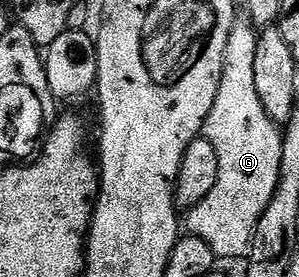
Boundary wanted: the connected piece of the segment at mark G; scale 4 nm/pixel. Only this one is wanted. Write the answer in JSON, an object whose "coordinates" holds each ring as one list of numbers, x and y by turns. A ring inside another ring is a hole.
{"coordinates":[[237,20,229,32,229,44,225,48,225,64,221,84,217,88,217,100,203,125,202,137,217,148,219,157,219,184,185,214,185,226,190,237,205,240,213,248,216,259,244,259,251,249,252,236,261,213,276,192,280,178,282,131,268,116,257,94,253,81,253,60,257,57,259,35,250,21]]}

